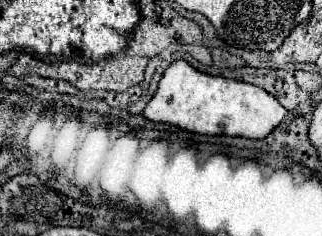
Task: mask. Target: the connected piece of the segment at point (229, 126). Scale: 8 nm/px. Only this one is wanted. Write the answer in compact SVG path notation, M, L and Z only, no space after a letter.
M175 60L161 76L157 92L143 114L155 122L169 122L197 134L225 134L265 138L287 114L275 96L241 80L211 76L195 70L187 60Z

